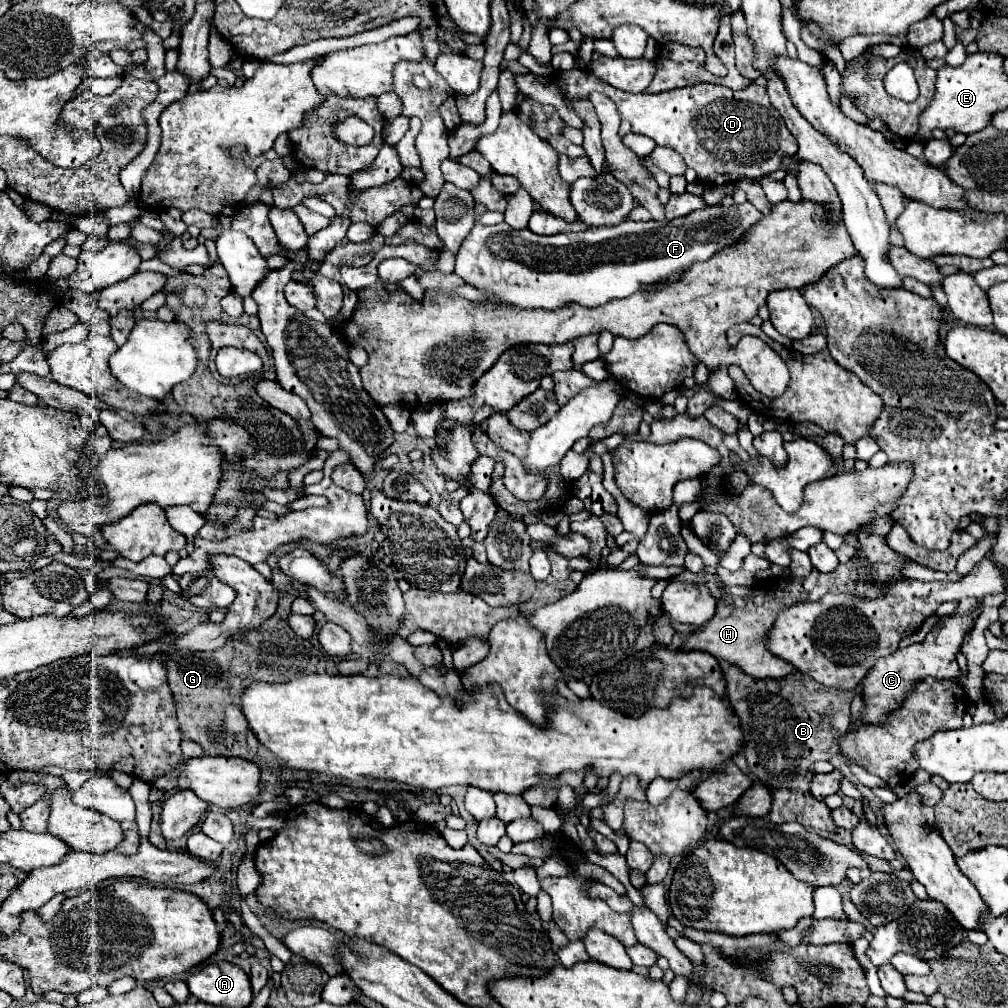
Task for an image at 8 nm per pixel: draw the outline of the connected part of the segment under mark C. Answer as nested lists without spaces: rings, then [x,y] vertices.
[[[962,600],[958,604],[956,614],[952,614],[944,624],[938,624],[924,642],[912,644],[906,648],[898,648],[894,654],[878,660],[874,668],[868,672],[868,676],[862,680],[862,698],[864,698],[864,708],[860,712],[860,724],[884,724],[890,712],[898,710],[904,702],[904,698],[914,690],[916,682],[922,682],[926,678],[936,678],[936,680],[952,680],[958,678],[958,664],[956,664],[956,654],[960,652],[962,644],[960,638],[964,638],[966,628],[974,624],[974,616],[970,610],[974,606],[982,606],[980,600]]]

